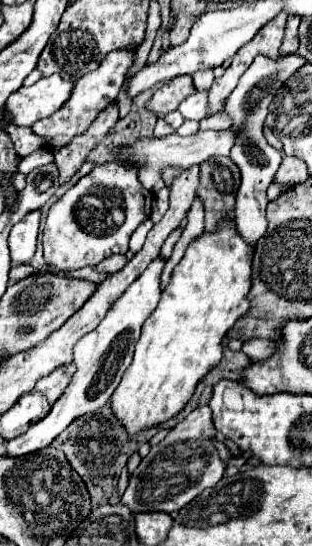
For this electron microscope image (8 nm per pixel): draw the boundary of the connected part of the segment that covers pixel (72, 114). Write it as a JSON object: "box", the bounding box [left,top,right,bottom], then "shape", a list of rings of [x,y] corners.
{"box":[33,48,135,150],"shape":[[[121,48],[121,50],[113,50],[109,52],[103,62],[97,66],[95,72],[87,72],[81,80],[77,80],[73,94],[69,98],[69,102],[65,102],[65,106],[57,112],[53,112],[49,118],[43,118],[39,122],[33,124],[33,132],[41,134],[45,138],[51,138],[51,146],[59,150],[59,146],[69,144],[69,140],[77,134],[83,134],[89,126],[89,122],[93,122],[93,118],[103,110],[105,104],[113,102],[121,90],[121,84],[125,82],[125,76],[129,72],[129,68],[135,62],[135,50],[131,48]]]}

